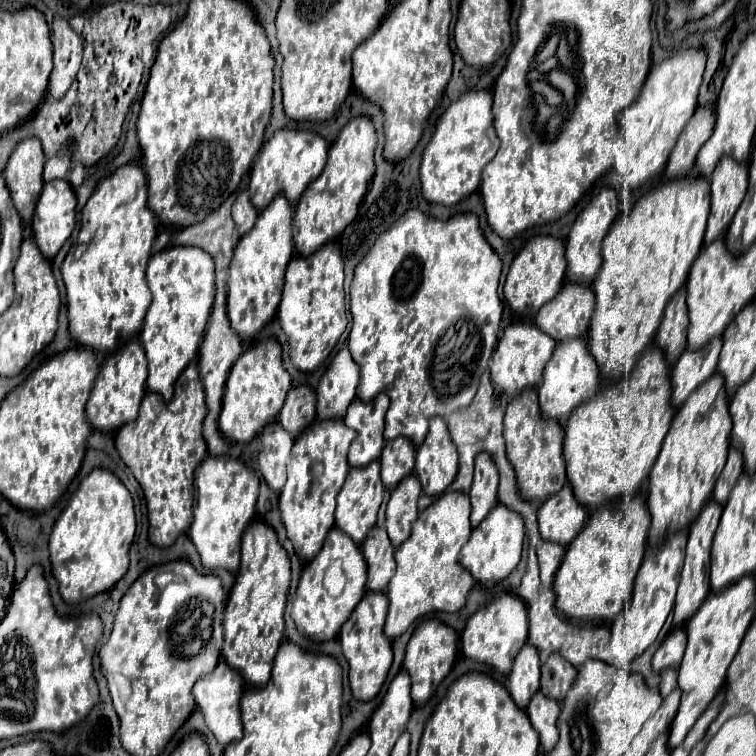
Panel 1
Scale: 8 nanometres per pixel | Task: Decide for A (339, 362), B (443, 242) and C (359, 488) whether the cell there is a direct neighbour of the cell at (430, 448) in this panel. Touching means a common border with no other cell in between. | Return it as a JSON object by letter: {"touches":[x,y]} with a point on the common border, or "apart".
{"A":"apart","B":{"touches":[427,428]},"C":"apart"}

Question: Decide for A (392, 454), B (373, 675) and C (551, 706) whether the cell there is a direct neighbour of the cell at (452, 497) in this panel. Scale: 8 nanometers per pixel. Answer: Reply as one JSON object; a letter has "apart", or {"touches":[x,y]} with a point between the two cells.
{"A":"apart","B":{"touches":[386,617]},"C":"apart"}

